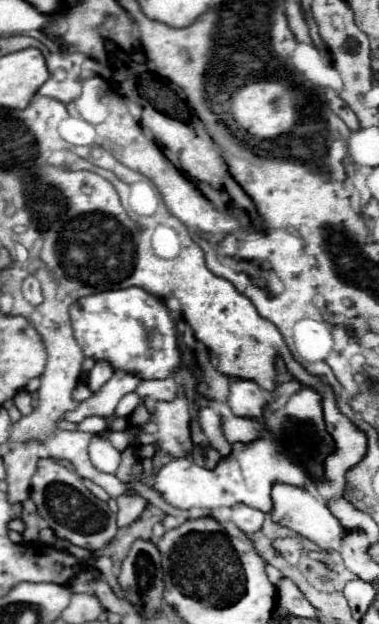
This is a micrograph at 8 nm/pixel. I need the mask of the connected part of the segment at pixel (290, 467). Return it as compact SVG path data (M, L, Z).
M279 356L275 360L275 372L277 372L277 386L273 390L273 396L287 396L287 398L291 396L289 424L285 416L283 418L285 428L281 432L273 432L267 428L267 434L255 442L231 444L231 454L227 458L221 458L213 470L193 466L187 458L171 460L159 472L151 474L151 486L159 490L171 506L177 506L181 510L189 508L213 510L223 506L231 508L241 502L245 506L269 514L273 512L273 500L271 500L273 484L291 484L297 488L305 488L307 480L321 480L325 472L323 466L325 458L335 450L335 442L327 432L323 420L323 406L321 406L323 396L317 390L307 388L297 378L293 378Z

